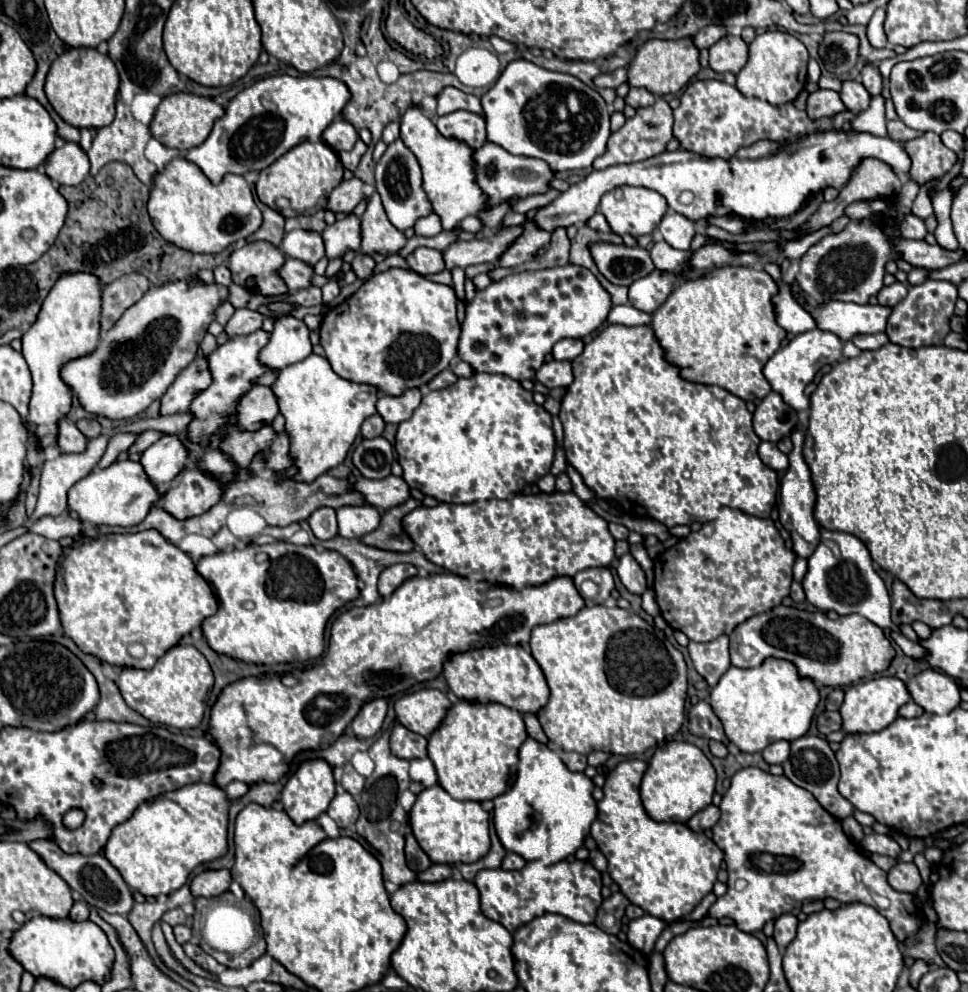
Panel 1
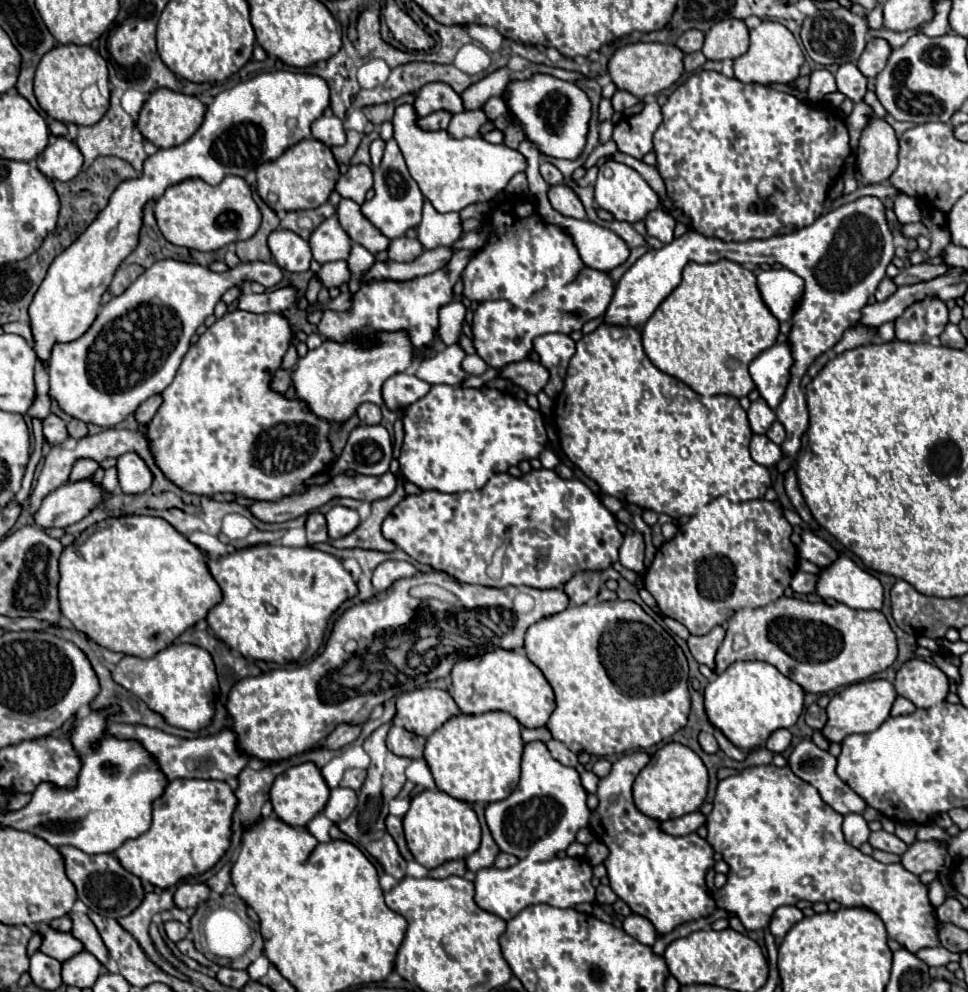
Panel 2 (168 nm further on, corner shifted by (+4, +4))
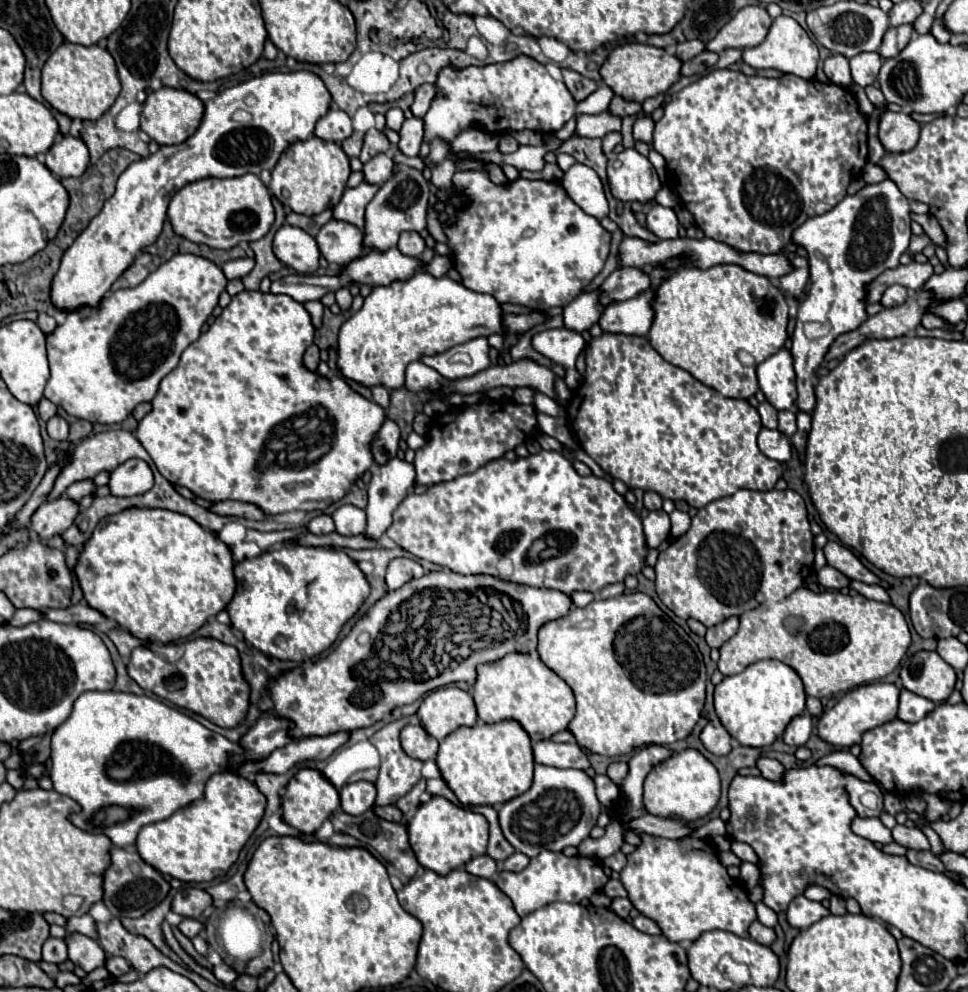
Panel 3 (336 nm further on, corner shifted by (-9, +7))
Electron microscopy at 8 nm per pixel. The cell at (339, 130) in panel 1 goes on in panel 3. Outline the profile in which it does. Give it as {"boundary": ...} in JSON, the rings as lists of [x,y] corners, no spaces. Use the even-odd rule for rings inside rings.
{"boundary":[[[329,110],[315,126],[315,136],[321,140],[331,140],[331,142],[343,142],[353,134],[351,118],[343,110]]]}

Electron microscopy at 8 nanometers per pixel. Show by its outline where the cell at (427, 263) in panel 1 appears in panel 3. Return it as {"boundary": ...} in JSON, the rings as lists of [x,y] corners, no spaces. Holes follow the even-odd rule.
{"boundary":[[[403,232],[401,238],[399,238],[397,248],[401,250],[401,254],[417,258],[417,256],[421,256],[423,250],[425,250],[425,240],[423,240],[417,232]]]}

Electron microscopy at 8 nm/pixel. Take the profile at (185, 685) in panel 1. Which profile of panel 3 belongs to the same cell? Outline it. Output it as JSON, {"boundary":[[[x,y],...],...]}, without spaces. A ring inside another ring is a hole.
{"boundary":[[[195,638],[195,640],[189,640],[189,642],[139,646],[131,654],[131,662],[127,664],[127,672],[143,690],[149,690],[155,696],[169,700],[177,708],[191,710],[191,712],[211,720],[213,724],[217,724],[221,728],[235,728],[245,718],[245,712],[247,712],[247,706],[249,706],[249,686],[241,676],[239,654],[233,646],[223,644],[219,640]]]}

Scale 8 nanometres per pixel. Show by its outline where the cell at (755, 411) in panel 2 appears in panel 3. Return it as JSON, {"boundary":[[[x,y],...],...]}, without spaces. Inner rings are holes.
{"boundary":[[[761,402],[757,406],[757,410],[761,414],[761,420],[763,420],[765,428],[777,428],[777,410],[769,402]]]}

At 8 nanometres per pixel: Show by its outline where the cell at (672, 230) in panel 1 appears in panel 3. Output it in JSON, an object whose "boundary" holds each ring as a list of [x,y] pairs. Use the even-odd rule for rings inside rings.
{"boundary":[[[655,204],[647,214],[647,228],[659,238],[677,238],[679,220],[671,208],[663,208]]]}

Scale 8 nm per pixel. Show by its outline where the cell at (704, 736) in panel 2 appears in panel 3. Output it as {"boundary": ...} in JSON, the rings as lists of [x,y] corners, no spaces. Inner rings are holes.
{"boundary":[[[715,718],[711,720],[703,732],[701,732],[701,742],[705,744],[705,748],[711,752],[711,754],[717,754],[717,756],[725,756],[731,752],[731,734],[723,728],[723,724]]]}

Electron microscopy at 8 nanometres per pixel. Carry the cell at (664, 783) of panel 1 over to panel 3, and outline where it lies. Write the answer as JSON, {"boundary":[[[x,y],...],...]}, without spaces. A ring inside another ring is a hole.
{"boundary":[[[687,748],[673,754],[665,762],[657,764],[645,778],[643,804],[649,814],[663,818],[679,818],[683,822],[695,822],[707,816],[719,802],[721,784],[717,768],[697,750]]]}

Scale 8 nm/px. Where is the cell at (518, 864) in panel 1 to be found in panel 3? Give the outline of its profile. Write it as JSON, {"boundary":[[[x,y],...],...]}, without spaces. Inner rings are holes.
{"boundary":[[[515,852],[515,854],[511,854],[511,856],[501,864],[501,868],[503,868],[503,870],[511,870],[511,872],[519,872],[519,870],[523,870],[527,864],[529,864],[529,858],[527,858],[525,854],[521,854],[521,852]]]}

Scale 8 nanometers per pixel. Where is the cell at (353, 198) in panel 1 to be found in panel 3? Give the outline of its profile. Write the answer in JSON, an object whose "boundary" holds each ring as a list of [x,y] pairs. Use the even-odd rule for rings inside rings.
{"boundary":[[[377,154],[373,156],[365,166],[363,166],[363,176],[367,184],[385,184],[391,178],[393,172],[393,160],[387,154]]]}

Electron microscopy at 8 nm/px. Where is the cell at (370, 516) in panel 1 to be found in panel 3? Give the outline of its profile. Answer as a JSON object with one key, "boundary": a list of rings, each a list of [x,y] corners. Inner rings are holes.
{"boundary":[[[345,504],[341,508],[337,508],[333,512],[333,520],[335,520],[335,532],[339,532],[341,536],[357,536],[365,532],[367,526],[367,514],[365,510]]]}

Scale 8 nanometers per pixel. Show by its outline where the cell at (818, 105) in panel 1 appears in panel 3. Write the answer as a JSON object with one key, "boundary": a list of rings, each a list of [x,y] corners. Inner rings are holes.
{"boundary":[[[835,54],[835,56],[829,56],[825,62],[823,62],[823,70],[827,74],[827,78],[835,84],[841,84],[841,86],[849,86],[851,84],[851,74],[849,74],[849,60],[841,54]]]}

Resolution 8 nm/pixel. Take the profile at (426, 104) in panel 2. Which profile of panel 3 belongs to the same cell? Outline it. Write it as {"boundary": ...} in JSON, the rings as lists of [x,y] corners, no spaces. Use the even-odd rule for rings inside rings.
{"boundary":[[[423,84],[415,90],[415,102],[411,106],[413,116],[423,118],[429,110],[429,106],[433,104],[433,98],[437,98],[437,86],[435,84]]]}

